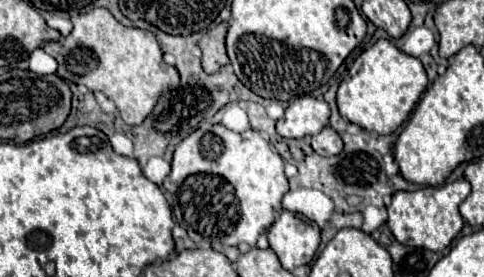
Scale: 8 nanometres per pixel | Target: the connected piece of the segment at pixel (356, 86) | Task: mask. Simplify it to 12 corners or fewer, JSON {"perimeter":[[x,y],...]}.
{"perimeter":[[378,39],[338,87],[340,115],[388,135],[428,77]]}

